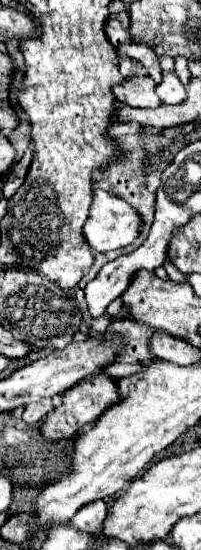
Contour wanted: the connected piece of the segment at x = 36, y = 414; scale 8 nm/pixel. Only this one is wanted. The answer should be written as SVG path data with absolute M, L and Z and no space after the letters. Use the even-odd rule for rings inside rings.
M43 399L43 401L35 403L35 405L27 405L25 411L23 411L23 421L25 421L27 425L37 425L51 409L53 409L51 399Z

